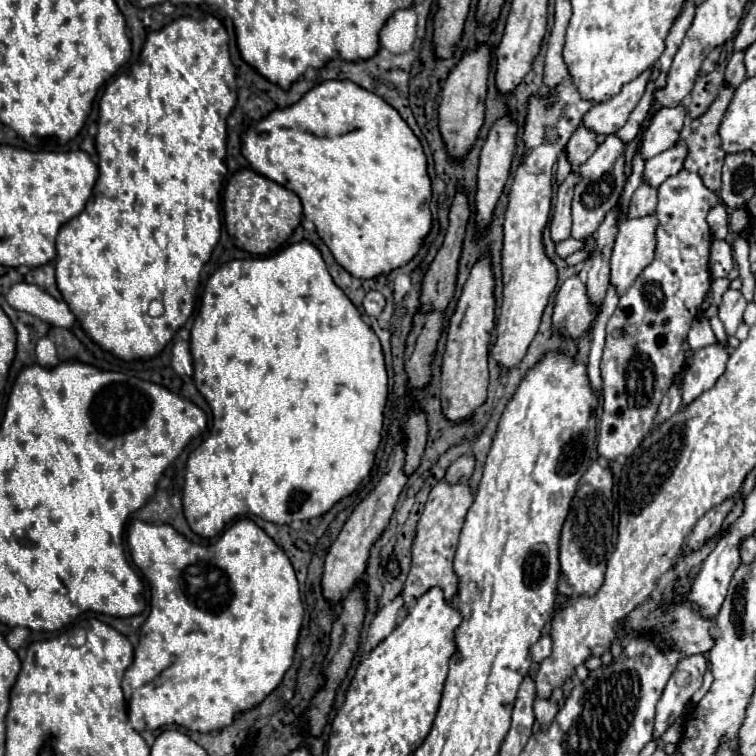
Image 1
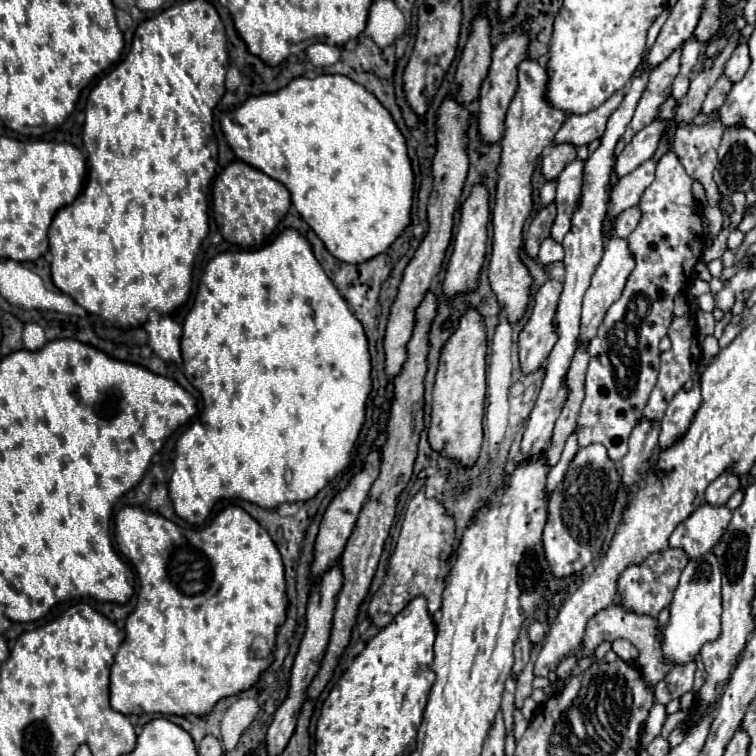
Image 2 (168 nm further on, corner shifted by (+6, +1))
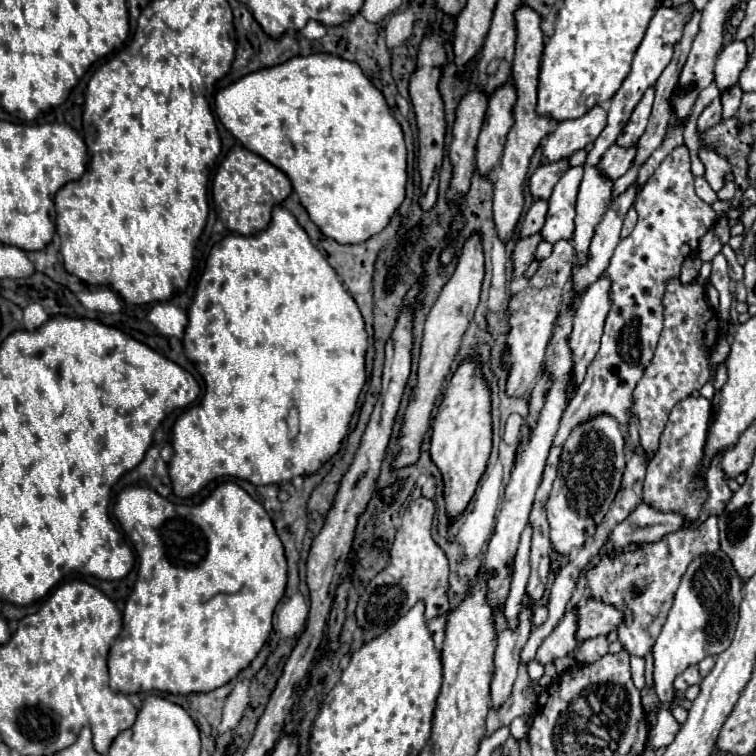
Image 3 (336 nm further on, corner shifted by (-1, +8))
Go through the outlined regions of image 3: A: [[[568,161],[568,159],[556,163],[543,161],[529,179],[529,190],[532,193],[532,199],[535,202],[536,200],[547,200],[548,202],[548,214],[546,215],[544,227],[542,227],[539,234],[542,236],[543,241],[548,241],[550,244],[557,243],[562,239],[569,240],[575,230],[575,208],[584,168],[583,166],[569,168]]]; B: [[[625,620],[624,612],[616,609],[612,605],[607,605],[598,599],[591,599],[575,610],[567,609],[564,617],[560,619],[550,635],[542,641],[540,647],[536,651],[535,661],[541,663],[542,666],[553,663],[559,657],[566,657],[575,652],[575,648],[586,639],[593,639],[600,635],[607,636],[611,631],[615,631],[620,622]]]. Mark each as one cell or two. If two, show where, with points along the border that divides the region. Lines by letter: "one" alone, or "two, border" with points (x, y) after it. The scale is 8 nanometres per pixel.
A: two, border (569, 168), (557, 180), (547, 200)
B: two, border (575, 610), (576, 627), (574, 636), (578, 644)

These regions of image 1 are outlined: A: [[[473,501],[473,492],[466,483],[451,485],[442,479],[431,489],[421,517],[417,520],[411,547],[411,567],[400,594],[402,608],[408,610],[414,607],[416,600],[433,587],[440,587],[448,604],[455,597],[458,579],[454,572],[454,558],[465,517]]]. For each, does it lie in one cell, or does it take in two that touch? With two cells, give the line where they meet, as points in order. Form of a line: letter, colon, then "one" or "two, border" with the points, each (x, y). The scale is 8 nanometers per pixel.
A: one

